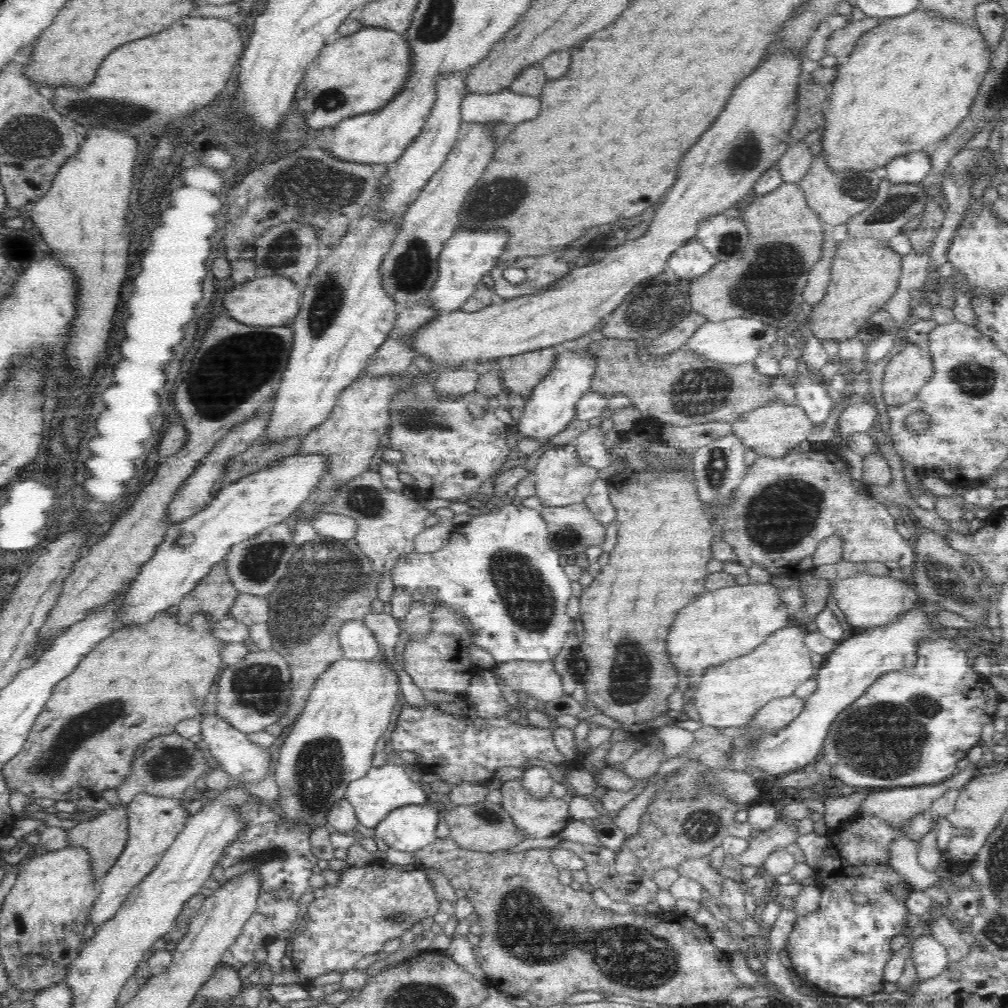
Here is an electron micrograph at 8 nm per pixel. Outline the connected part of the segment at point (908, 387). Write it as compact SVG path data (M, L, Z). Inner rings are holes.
M908 343L902 352L887 360L882 386L888 408L913 400L934 374L928 347Z

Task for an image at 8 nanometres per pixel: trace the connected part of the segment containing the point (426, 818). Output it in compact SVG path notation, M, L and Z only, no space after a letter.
M416 804L390 812L374 829L375 836L390 848L414 853L436 840L436 828L442 821L443 810L437 806Z

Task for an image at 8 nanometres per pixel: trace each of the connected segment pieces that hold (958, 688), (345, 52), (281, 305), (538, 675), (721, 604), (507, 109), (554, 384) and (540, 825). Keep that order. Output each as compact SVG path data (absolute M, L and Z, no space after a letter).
M940 636L920 640L916 655L918 658L912 668L892 670L876 678L876 682L831 724L820 757L830 766L836 783L850 787L896 788L933 785L947 780L958 771L956 762L979 743L982 727L997 717L999 692L973 667L968 667L966 653L954 642Z
M362 27L358 32L342 36L328 43L305 70L304 80L295 92L297 110L306 118L306 127L312 130L334 129L345 118L369 113L392 100L402 89L411 73L411 50L403 35L387 28Z
M262 276L236 286L222 298L222 306L230 312L230 318L247 326L283 326L292 322L300 310L300 291L291 278Z
M508 661L501 665L504 686L521 696L532 696L540 703L565 695L562 679L553 662Z
M768 584L727 586L698 595L676 616L668 634L670 660L680 676L699 679L706 668L752 652L769 634L790 626L792 611L780 599L781 589Z
M511 89L500 90L494 94L465 94L461 102L461 119L466 123L504 122L512 126L532 120L540 114L540 100L534 96L524 96L512 92Z
M561 350L560 356L554 362L551 370L541 382L534 388L532 395L521 412L521 417L515 426L515 430L523 436L539 440L543 449L550 447L550 438L562 432L576 419L576 404L580 398L590 391L592 377L597 370L597 358L595 354L587 350L568 352Z
M522 777L503 782L501 786L502 806L514 821L515 826L523 832L526 839L544 839L550 836L557 836L566 826L573 821L569 814L569 807L564 800L554 798L548 793L548 798L535 798L526 791Z

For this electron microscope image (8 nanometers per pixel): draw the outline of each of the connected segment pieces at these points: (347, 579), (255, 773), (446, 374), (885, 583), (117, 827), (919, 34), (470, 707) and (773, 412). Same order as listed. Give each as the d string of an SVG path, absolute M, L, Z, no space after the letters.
M317 535L314 540L301 544L296 554L292 556L286 574L278 581L276 588L266 596L270 609L267 625L271 635L271 648L285 658L292 679L292 694L288 700L288 710L278 720L282 727L294 724L304 710L316 680L333 662L343 658L338 632L347 621L363 619L371 614L372 600L377 596L378 580L379 576L372 569L369 558L355 539L336 540L330 536Z
M217 714L201 717L201 735L204 742L208 744L210 754L218 762L219 768L227 772L232 780L240 784L248 782L262 782L270 775L270 764L272 764L272 752L270 748L265 749L248 739L248 735L230 726L223 718L218 718Z
M458 368L458 370L444 370L435 380L436 393L440 397L460 397L472 393L478 384L478 374L474 368Z
M860 571L852 577L833 582L834 598L852 631L869 630L888 624L905 613L903 600L906 584L907 581L898 581L885 576L872 576Z
M120 804L112 805L111 808L106 808L98 817L93 818L88 822L78 824L72 830L68 830L69 846L75 848L84 848L89 851L90 860L92 862L92 871L99 883L108 870L115 866L116 860L120 854L123 854L124 848L128 842L129 821L128 821L128 808Z
M918 9L904 16L880 19L880 24L864 33L852 54L841 61L836 78L830 84L820 118L825 122L821 152L825 154L827 167L832 172L881 172L886 162L896 156L937 146L968 116L982 80L990 70L991 54L974 24L940 20L927 10Z
M465 692L456 693L458 698L455 702L428 702L427 707L417 709L412 707L406 701L402 706L397 719L397 725L391 733L391 743L396 751L408 750L417 754L419 765L416 771L421 774L439 774L443 777L442 780L447 781L451 786L459 785L460 783L487 783L494 778L494 774L498 768L502 766L526 767L524 763L528 760L545 760L555 764L567 777L571 768L578 765L578 761L584 758L584 754L580 754L578 759L566 761L566 758L554 745L553 727L538 728L532 727L528 722L512 723L508 719L508 714L502 718L478 718L476 716L476 707L473 700L467 696Z
M768 404L761 408L744 413L736 422L732 423L732 430L736 437L749 449L762 457L784 458L800 442L808 438L814 423L806 416L799 406L782 404Z

